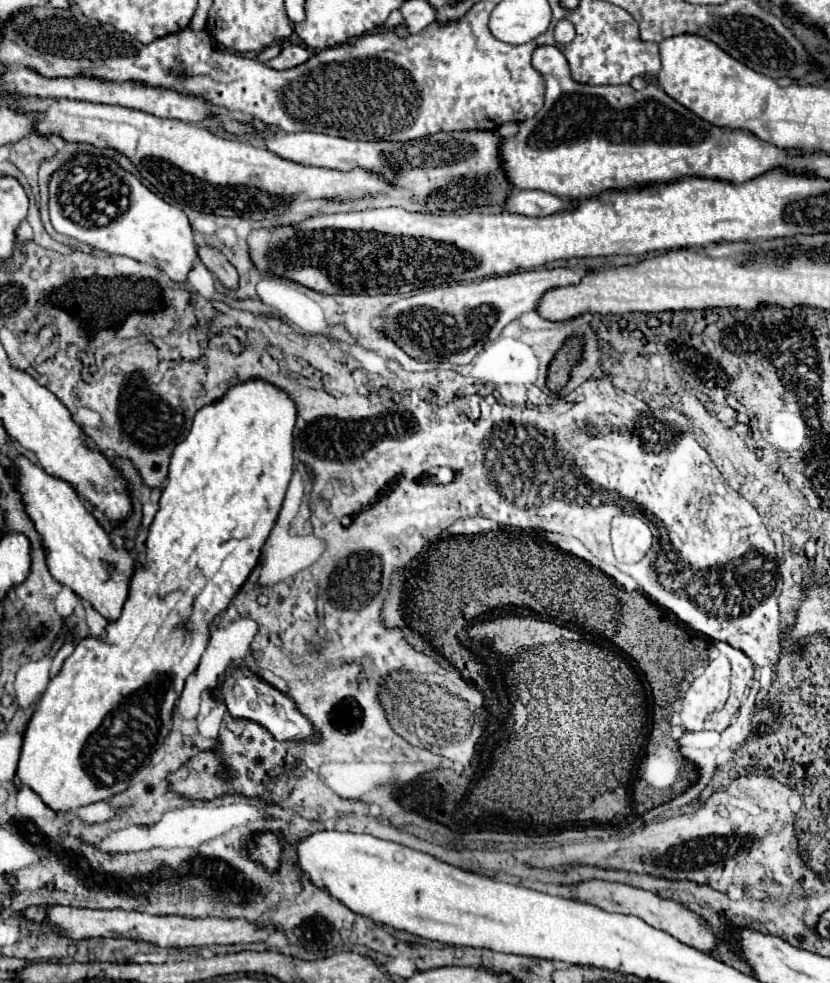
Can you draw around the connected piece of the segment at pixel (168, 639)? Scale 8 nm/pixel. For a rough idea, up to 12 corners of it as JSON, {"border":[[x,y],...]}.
{"border":[[246,380],[174,448],[122,616],[26,726],[54,812],[130,786],[278,520],[298,406]]}

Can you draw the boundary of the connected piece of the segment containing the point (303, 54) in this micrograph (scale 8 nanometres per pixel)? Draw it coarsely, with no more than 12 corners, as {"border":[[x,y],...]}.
{"border":[[298,44],[286,46],[266,66],[288,70],[308,60],[308,50]]}

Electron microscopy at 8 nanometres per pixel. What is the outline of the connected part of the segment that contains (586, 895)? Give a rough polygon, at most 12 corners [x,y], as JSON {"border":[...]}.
{"border":[[606,880],[572,884],[576,902],[638,916],[702,952],[718,942],[694,912]]}

